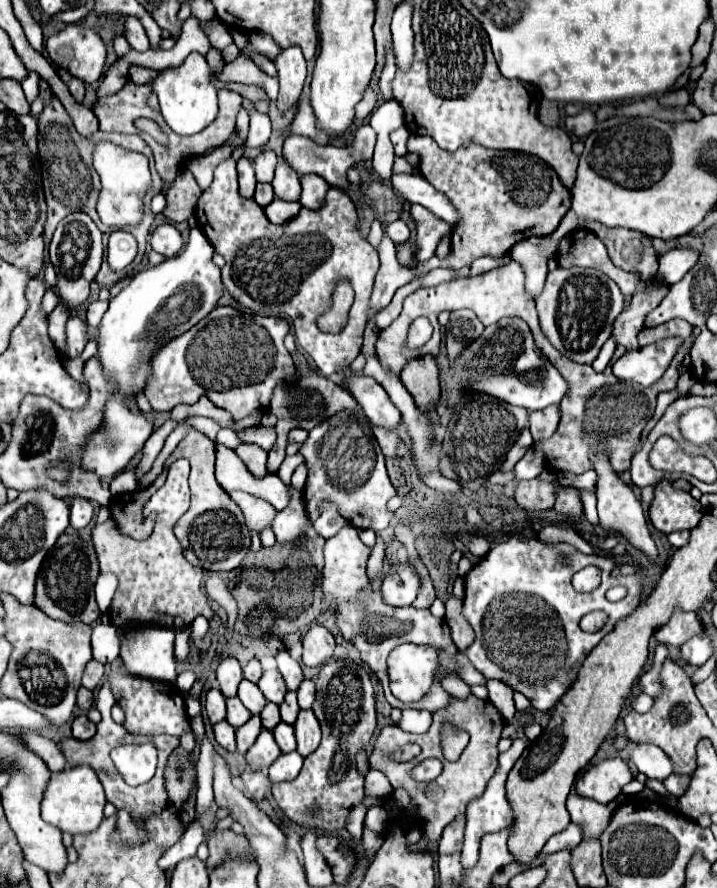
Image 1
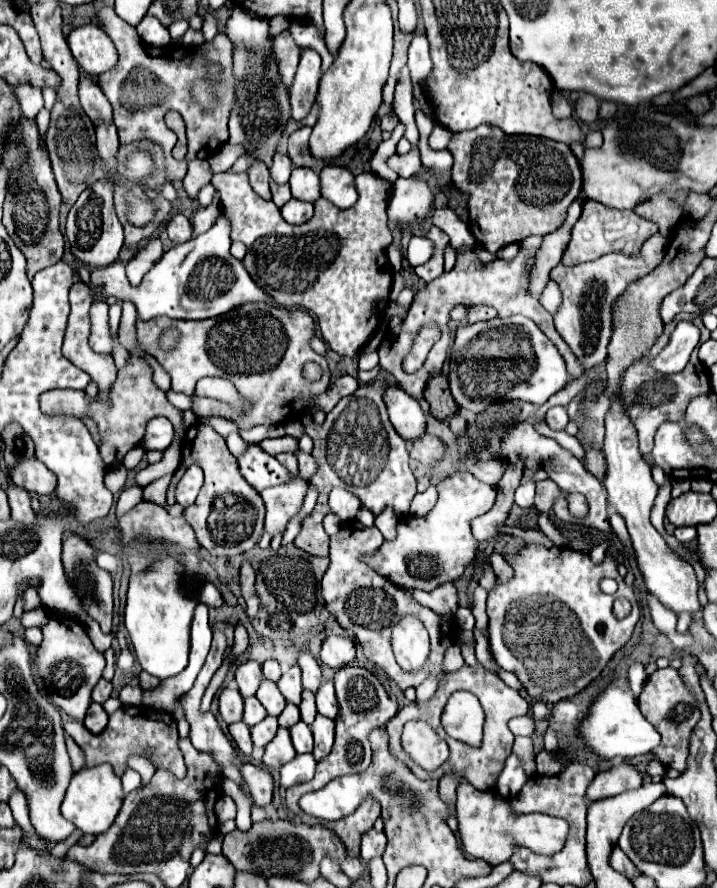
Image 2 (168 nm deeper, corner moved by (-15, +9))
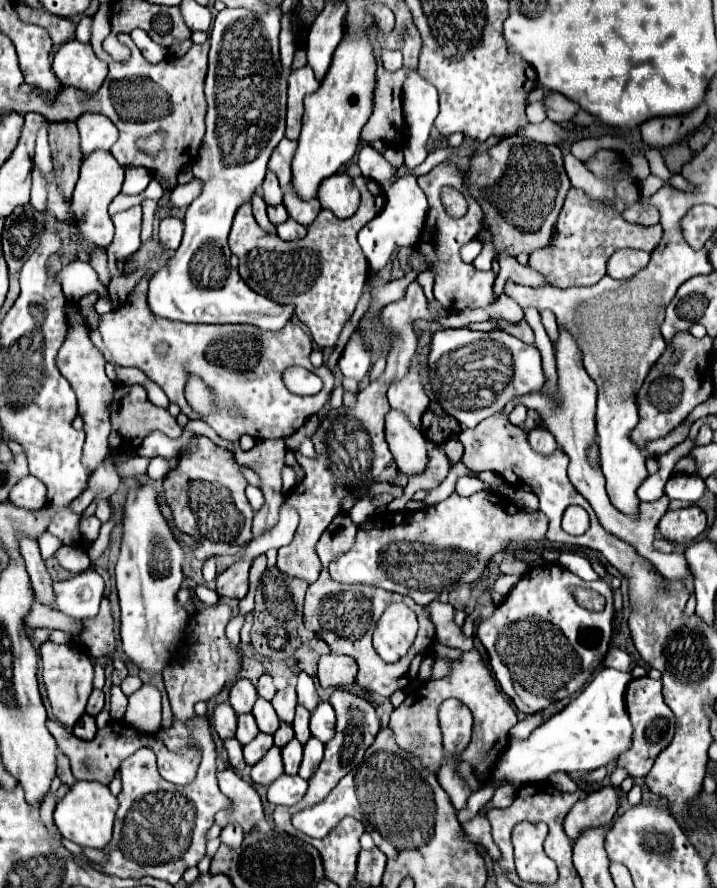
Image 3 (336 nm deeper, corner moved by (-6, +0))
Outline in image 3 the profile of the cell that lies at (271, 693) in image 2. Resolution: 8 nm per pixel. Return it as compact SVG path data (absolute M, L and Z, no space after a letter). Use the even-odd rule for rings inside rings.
M261 697L253 705L253 717L255 717L255 721L257 721L257 725L259 725L259 729L263 733L273 735L277 731L277 727L279 727L279 717L277 717L273 705L269 701L261 699Z

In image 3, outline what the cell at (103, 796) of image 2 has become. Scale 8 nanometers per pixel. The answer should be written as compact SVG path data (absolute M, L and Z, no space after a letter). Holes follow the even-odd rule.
M77 781L67 791L67 795L57 803L55 825L65 839L69 839L81 847L103 849L111 839L117 807L119 807L117 797L109 791L107 785L103 785L99 781Z

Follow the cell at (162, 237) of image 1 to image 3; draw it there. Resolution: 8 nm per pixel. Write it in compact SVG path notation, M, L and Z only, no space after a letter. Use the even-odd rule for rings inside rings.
M165 217L159 227L161 245L169 251L175 251L181 245L181 237L183 237L183 221L177 217Z

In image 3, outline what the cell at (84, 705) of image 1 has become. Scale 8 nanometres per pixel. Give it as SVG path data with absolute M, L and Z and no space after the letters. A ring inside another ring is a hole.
M93 689L91 697L89 697L89 703L87 703L87 713L95 717L95 715L97 715L101 709L103 709L103 691Z

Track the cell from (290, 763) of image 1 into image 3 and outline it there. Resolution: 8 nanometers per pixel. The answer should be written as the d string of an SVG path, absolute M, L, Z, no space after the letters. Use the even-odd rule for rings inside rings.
M283 773L281 777L277 777L269 785L267 791L269 791L267 799L273 805L295 805L305 795L307 781L301 779L299 775L287 775L287 773Z

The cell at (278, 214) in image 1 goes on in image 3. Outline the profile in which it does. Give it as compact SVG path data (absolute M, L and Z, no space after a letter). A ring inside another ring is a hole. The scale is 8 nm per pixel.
M287 219L283 221L281 225L277 225L277 235L283 239L283 241L293 241L293 239L299 239L307 233L307 229L303 225L299 225L297 221L293 219Z

